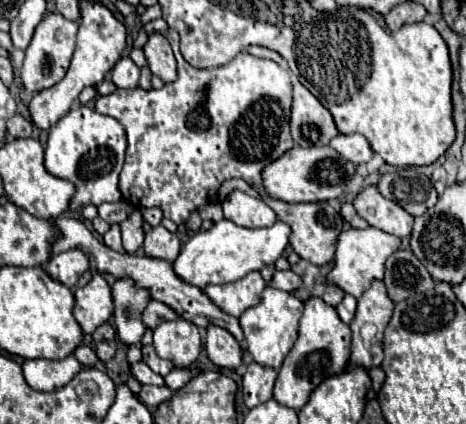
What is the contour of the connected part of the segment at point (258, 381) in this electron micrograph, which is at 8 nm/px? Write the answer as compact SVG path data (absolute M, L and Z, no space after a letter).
M255 361L247 365L247 373L243 375L243 401L245 405L257 407L273 397L273 383L277 379L277 371L263 367Z

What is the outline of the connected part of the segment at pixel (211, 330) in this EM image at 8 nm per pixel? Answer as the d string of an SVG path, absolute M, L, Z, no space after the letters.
M217 325L207 327L207 339L205 339L205 351L209 359L217 367L235 369L243 363L243 351L241 345L235 341L235 337Z

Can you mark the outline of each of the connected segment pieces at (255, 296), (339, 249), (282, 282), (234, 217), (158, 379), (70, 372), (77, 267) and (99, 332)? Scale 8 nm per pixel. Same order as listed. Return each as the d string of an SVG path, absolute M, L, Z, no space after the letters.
M251 271L249 275L245 275L239 281L227 283L227 285L209 285L205 289L207 297L225 313L239 317L243 311L247 311L249 307L255 307L255 303L259 303L259 295L263 293L263 287L267 287L267 283L263 281L259 271Z
M375 227L367 229L347 229L341 231L337 241L335 241L335 257L333 257L333 267L327 273L327 285L337 285L345 293L353 295L355 299L361 297L367 287L371 285L373 279L383 279L383 265L385 259L401 247L401 241L395 235L383 233Z
M275 271L269 285L275 289L281 289L281 291L293 291L301 285L301 279L293 271Z
M233 191L223 201L223 213L225 219L249 229L271 227L277 221L277 215L271 207L267 207L261 199L255 199L243 191Z
M143 361L133 363L131 369L129 369L129 375L133 375L141 385L163 385L165 383L163 377L157 375L157 373L153 373Z
M73 355L61 361L29 359L23 363L25 381L35 391L57 391L65 387L79 371L81 371L81 363Z
M79 249L63 251L55 257L51 257L45 265L45 271L51 279L63 283L65 287L75 287L77 279L89 269L89 259Z
M103 323L101 327L95 329L93 333L93 341L99 343L99 341L113 341L115 339L115 329L109 325L109 323Z

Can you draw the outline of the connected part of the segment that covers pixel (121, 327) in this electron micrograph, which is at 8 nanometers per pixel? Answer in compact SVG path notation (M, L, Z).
M119 279L113 285L115 327L119 339L125 345L137 345L141 335L145 333L147 327L141 323L141 313L149 301L151 301L149 293L137 289L131 279Z

